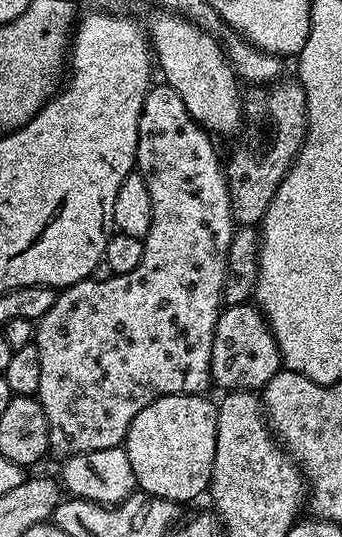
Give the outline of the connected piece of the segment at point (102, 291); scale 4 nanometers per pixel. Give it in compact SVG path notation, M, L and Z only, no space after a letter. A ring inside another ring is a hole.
M165 86L151 87L150 91L146 93L144 106L140 110L138 145L136 146L136 170L144 178L144 182L148 186L148 195L152 198L152 226L144 241L144 254L140 254L140 263L136 266L136 270L132 270L128 274L119 276L111 274L106 280L88 279L69 284L67 288L58 292L56 302L52 302L52 308L36 322L32 341L37 346L40 356L40 386L36 398L44 410L50 427L48 430L49 451L55 452L58 458L75 456L81 452L91 452L92 450L117 448L125 441L132 418L140 410L144 410L144 406L165 396L197 396L205 393L206 387L211 387L212 342L216 334L218 316L223 310L226 255L228 246L234 237L236 221L230 201L230 187L226 184L224 164L221 159L218 161L218 152L214 149L210 136L211 133L194 120L192 114L188 114L188 110L184 106L180 94L176 94L176 90Z

